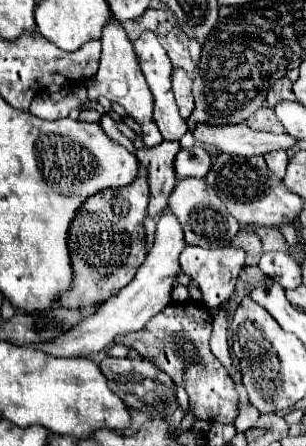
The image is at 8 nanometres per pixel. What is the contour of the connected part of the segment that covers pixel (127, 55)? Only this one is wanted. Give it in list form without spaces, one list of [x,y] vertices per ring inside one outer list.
[[[111,21],[111,25],[107,25],[107,29],[103,29],[101,43],[103,43],[101,65],[99,65],[97,75],[91,79],[91,85],[87,87],[89,97],[93,99],[93,97],[103,95],[103,97],[111,99],[113,103],[121,105],[125,109],[125,113],[139,125],[143,145],[145,147],[157,147],[163,141],[163,137],[161,137],[157,123],[153,119],[153,97],[151,97],[149,85],[145,83],[143,73],[139,73],[139,65],[137,65],[137,57],[133,53],[133,45],[131,45],[131,41],[129,41],[129,37],[123,31],[119,21]]]

